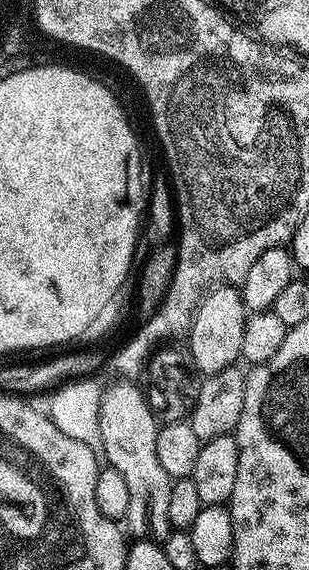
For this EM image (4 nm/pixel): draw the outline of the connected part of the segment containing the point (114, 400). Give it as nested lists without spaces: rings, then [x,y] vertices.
[[[116,380],[110,386],[106,385],[101,391],[101,403],[99,404],[99,436],[103,436],[103,458],[108,465],[115,468],[127,480],[127,488],[131,495],[131,501],[127,508],[127,516],[124,521],[128,529],[134,530],[137,536],[145,536],[150,530],[152,537],[157,540],[164,540],[171,527],[167,516],[167,507],[171,501],[171,488],[174,479],[167,476],[165,469],[159,465],[159,456],[155,453],[155,436],[159,429],[158,419],[153,413],[152,406],[146,391],[137,387],[138,383],[133,380]]]

